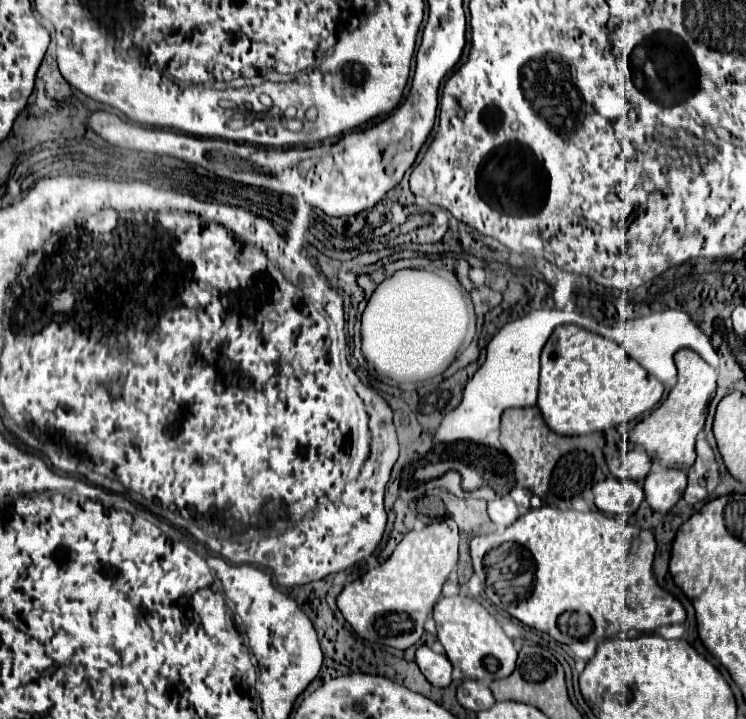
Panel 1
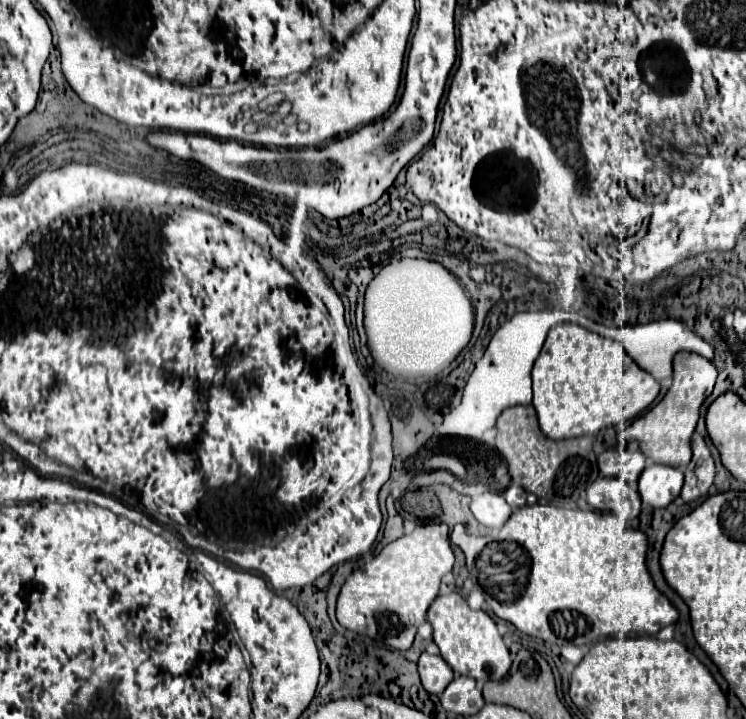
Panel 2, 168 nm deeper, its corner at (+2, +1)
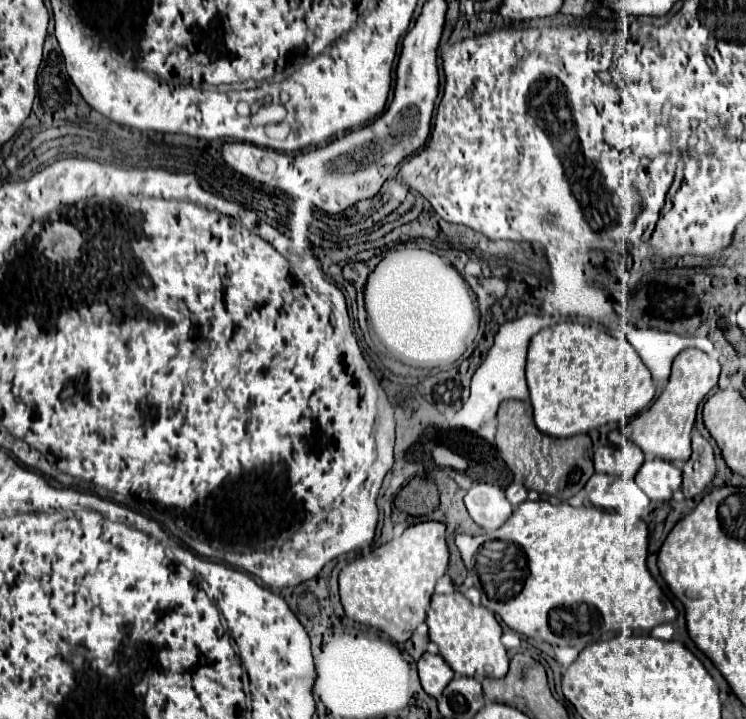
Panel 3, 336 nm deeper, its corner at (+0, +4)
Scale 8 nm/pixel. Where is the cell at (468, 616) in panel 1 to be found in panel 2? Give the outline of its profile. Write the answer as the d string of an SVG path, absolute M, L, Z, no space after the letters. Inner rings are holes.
M460 593L436 597L428 609L428 621L434 629L434 641L440 647L440 655L452 667L452 671L474 677L478 685L486 683L488 679L502 679L510 671L510 651L504 645L496 623L484 611L470 609Z

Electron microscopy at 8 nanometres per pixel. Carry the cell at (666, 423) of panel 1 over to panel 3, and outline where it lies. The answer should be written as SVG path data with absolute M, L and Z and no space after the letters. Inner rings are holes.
M684 350L672 364L672 376L658 396L658 400L644 412L640 412L626 428L624 434L630 442L642 448L644 454L656 456L668 462L686 462L690 456L690 432L696 420L696 408L700 400L716 386L720 376L720 364L702 350Z

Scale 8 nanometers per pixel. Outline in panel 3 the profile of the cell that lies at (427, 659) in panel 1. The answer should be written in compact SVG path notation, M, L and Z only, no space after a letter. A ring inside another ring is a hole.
M424 652L422 658L418 660L418 674L420 674L420 682L422 688L426 690L426 694L430 694L432 698L438 698L440 692L448 686L448 682L454 678L452 668L444 662L442 656L438 654L428 654Z

